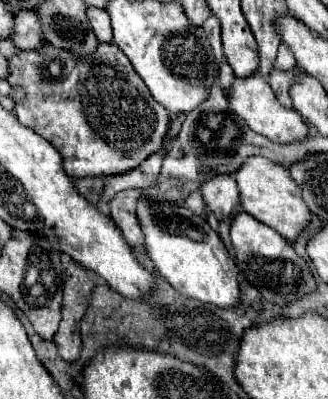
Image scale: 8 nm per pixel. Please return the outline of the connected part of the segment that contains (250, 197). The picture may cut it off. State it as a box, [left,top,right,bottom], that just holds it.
[234,158,312,240]

